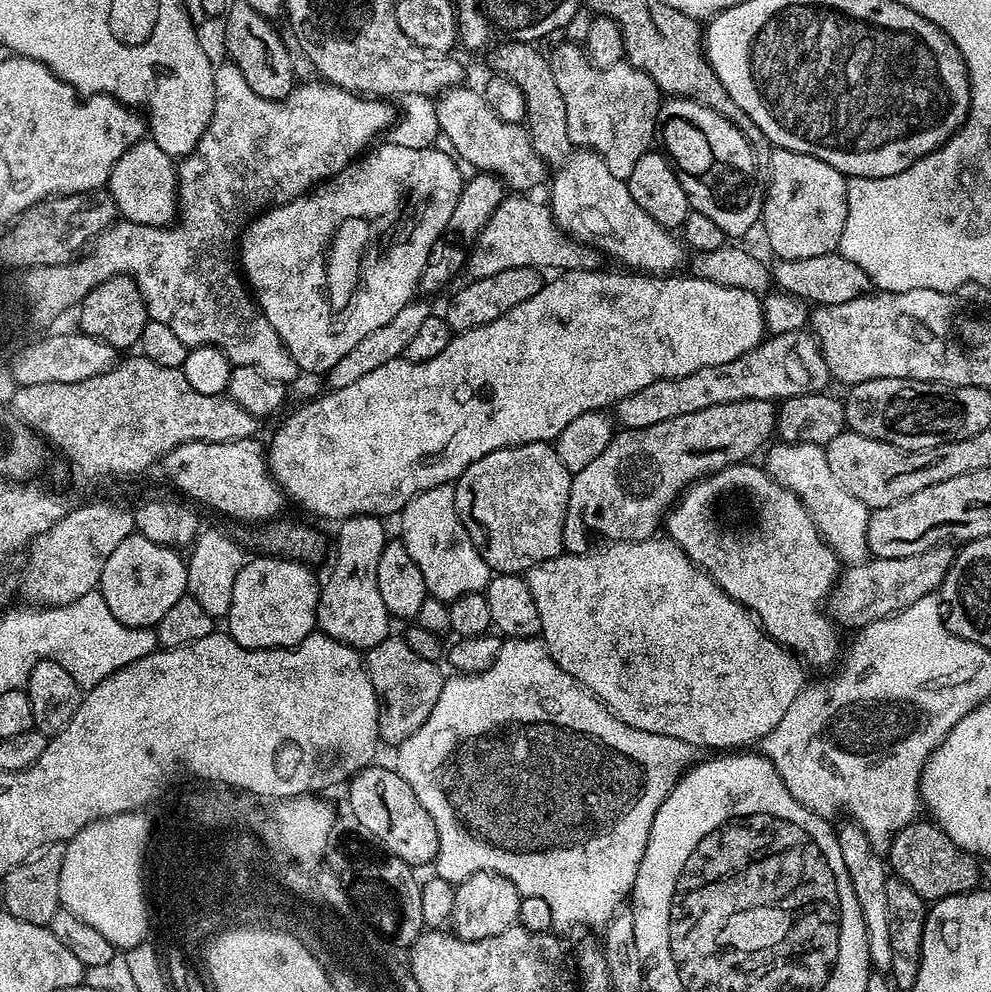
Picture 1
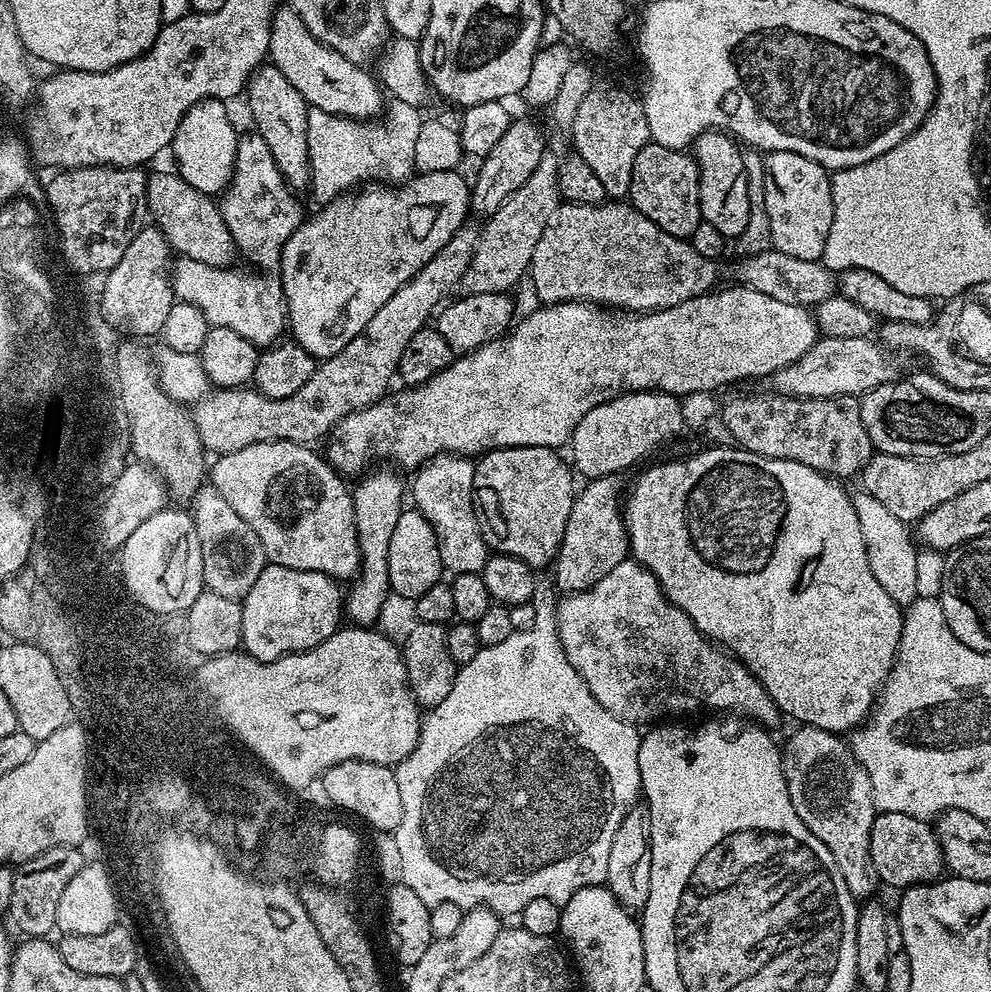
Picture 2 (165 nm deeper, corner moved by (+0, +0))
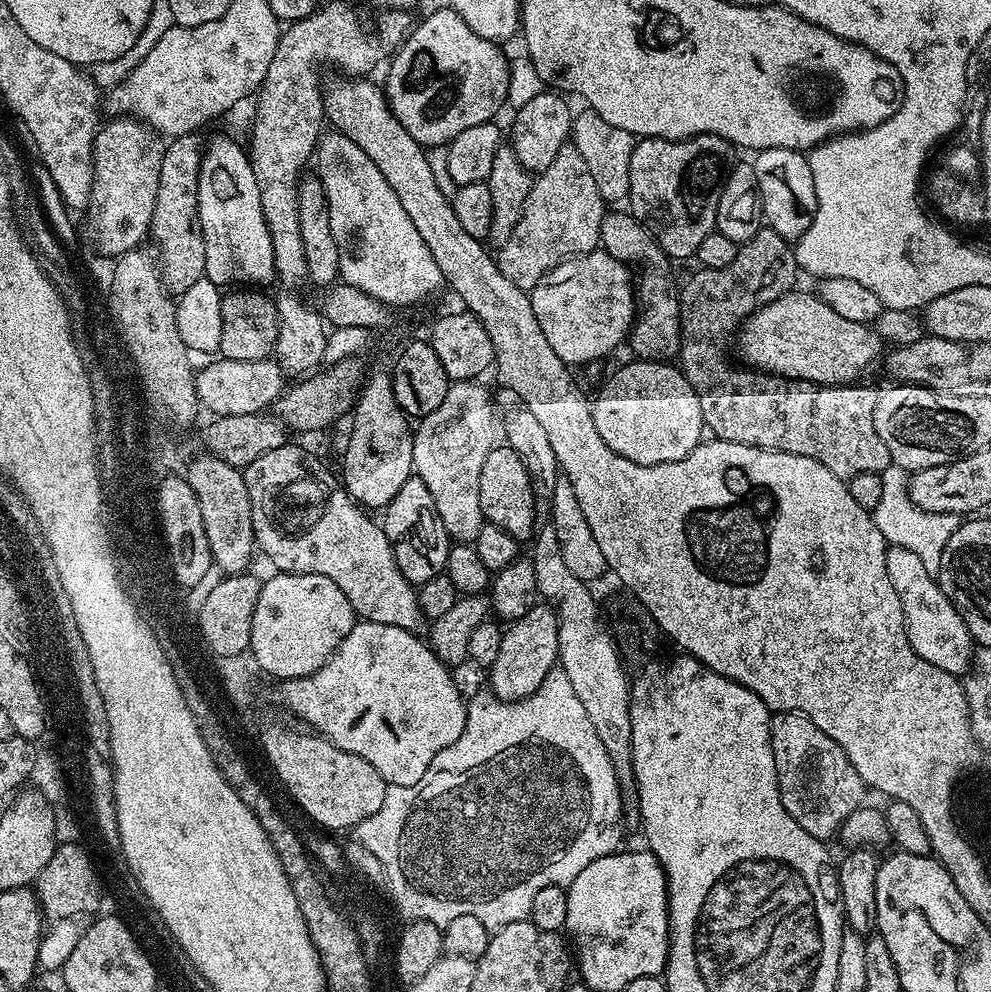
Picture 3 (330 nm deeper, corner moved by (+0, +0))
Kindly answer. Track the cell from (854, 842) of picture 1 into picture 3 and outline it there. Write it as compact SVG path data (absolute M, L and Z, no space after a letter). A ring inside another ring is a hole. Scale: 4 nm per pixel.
M777 712L771 717L772 749L776 781L786 806L786 814L802 826L814 838L828 842L839 833L842 822L865 803L866 785L858 776L858 770L850 766L850 758L803 712Z

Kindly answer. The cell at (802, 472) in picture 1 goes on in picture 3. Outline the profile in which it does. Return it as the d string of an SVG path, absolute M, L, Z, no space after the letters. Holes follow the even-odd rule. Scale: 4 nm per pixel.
M893 546L886 554L886 571L890 574L890 582L894 582L894 590L898 590L906 634L914 654L930 662L930 666L938 666L938 670L946 670L957 678L963 677L974 664L974 641L962 614L958 614L950 598L946 598L940 589L937 577L922 566L918 554Z

